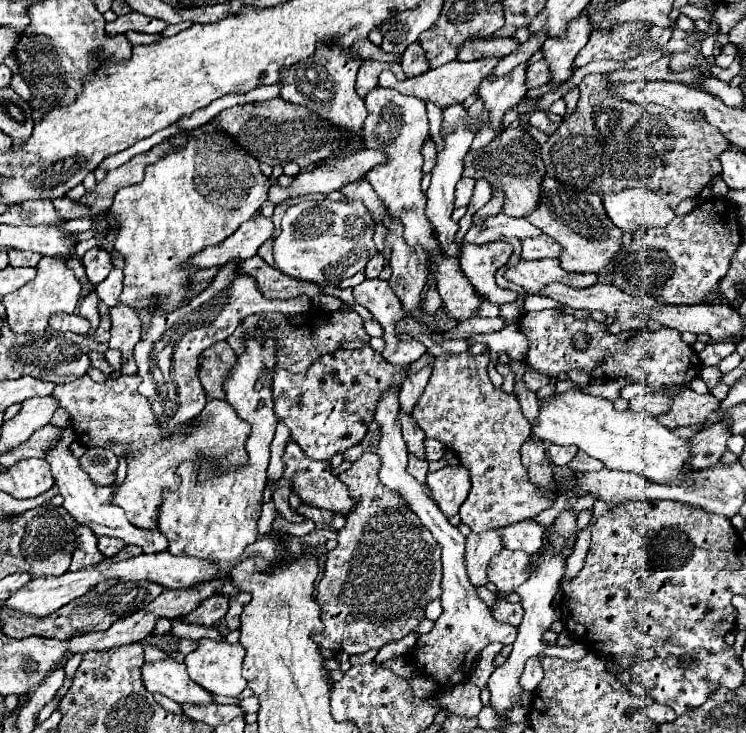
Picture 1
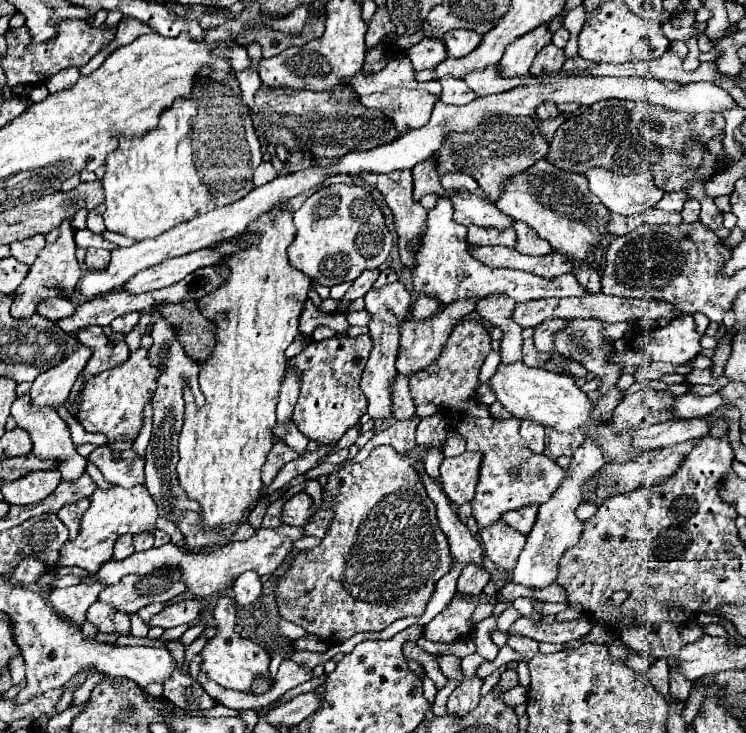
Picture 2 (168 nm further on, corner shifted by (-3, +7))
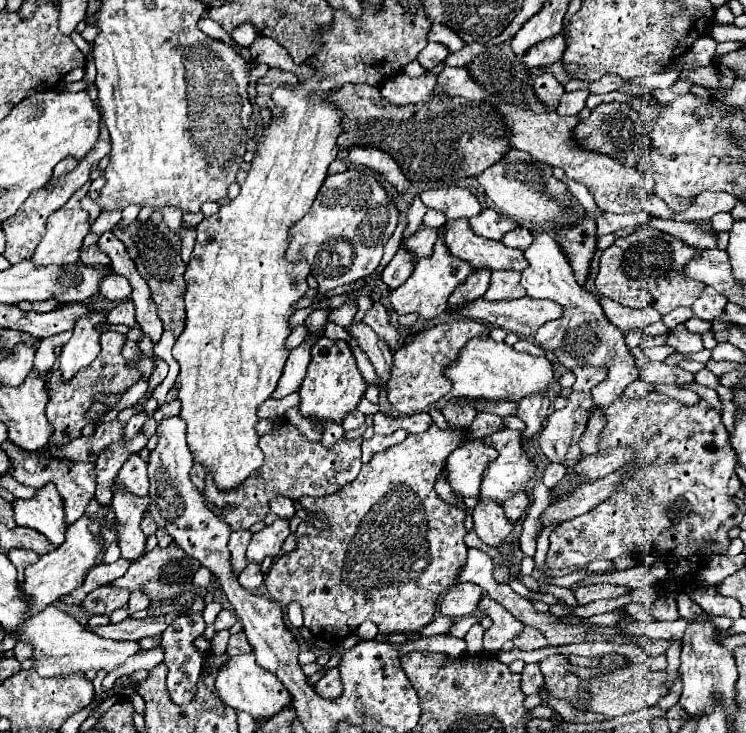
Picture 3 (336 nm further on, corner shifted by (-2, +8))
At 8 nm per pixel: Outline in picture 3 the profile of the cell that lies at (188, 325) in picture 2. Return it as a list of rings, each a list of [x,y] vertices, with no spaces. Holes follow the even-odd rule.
[[[135,219],[129,227],[117,225],[113,229],[113,233],[125,245],[125,249],[127,249],[129,257],[133,259],[141,277],[145,277],[145,281],[149,283],[151,299],[157,305],[157,313],[163,321],[163,327],[173,329],[173,333],[179,335],[185,327],[185,305],[183,305],[185,263],[181,259],[181,237],[175,231],[171,231],[165,223],[153,225],[151,219],[147,219],[147,221]]]

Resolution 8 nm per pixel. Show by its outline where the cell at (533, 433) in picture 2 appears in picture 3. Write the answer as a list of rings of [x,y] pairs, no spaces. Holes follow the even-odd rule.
[[[533,395],[533,397],[525,397],[525,401],[519,403],[519,419],[525,421],[527,429],[525,429],[525,437],[533,437],[535,433],[539,433],[539,429],[543,427],[543,421],[549,415],[549,407],[551,401],[547,395]]]

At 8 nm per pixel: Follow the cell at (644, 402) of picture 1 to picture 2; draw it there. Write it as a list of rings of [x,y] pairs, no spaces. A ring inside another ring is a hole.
[[[686,392],[682,396],[674,396],[674,410],[672,410],[672,414],[676,418],[688,420],[688,418],[694,418],[694,416],[710,414],[720,404],[728,404],[728,400],[724,400],[718,392],[710,394],[710,396],[698,396],[698,394]]]

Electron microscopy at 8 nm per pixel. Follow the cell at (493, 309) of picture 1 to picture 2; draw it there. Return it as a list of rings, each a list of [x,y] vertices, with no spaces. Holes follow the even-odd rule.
[[[446,194],[438,196],[436,206],[428,212],[428,230],[426,238],[422,242],[422,248],[416,256],[416,268],[414,268],[414,290],[422,292],[426,296],[436,298],[442,304],[456,302],[460,298],[488,298],[492,294],[506,294],[514,302],[528,302],[538,298],[550,298],[550,296],[586,296],[588,290],[576,280],[574,274],[562,274],[558,278],[538,278],[536,274],[522,272],[522,270],[494,270],[488,266],[482,266],[476,258],[470,256],[466,246],[466,232],[468,228],[454,222],[454,206]]]

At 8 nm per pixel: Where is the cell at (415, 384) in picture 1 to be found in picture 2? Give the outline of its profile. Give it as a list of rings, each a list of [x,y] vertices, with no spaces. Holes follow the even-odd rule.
[[[466,298],[466,300],[458,300],[454,304],[444,306],[440,312],[436,312],[432,318],[428,320],[414,320],[408,318],[402,324],[402,338],[400,338],[400,350],[398,350],[398,360],[396,360],[396,370],[400,374],[406,374],[410,378],[410,374],[416,374],[418,370],[426,370],[426,366],[432,366],[434,360],[438,358],[438,354],[442,352],[442,348],[448,342],[450,332],[454,330],[454,326],[458,324],[460,318],[464,318],[468,312],[472,312],[476,308],[476,298]]]

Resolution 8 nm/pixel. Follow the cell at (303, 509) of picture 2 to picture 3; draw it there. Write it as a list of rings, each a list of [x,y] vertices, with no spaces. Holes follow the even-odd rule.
[[[275,497],[271,501],[271,513],[267,513],[267,517],[263,521],[265,521],[265,525],[271,525],[275,519],[291,519],[293,515],[295,515],[293,501],[287,497]]]

